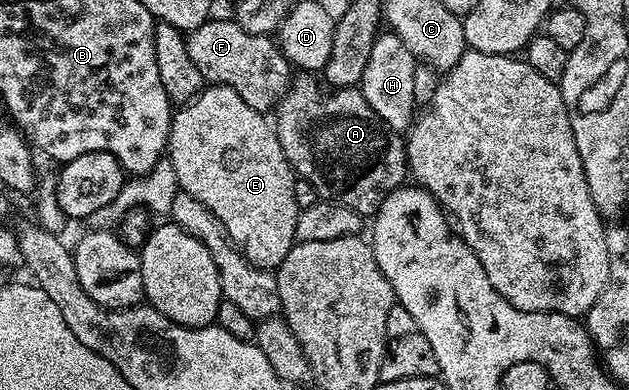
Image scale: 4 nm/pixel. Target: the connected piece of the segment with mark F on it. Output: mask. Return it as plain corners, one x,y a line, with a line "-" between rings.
210,18
203,26
185,36
187,54
191,54
191,62
199,69
199,74
209,84
225,84
247,106
251,106
262,114
276,109
291,83
291,65
281,53
276,43
272,44
269,36
256,36
243,26
237,24
236,19
216,20

